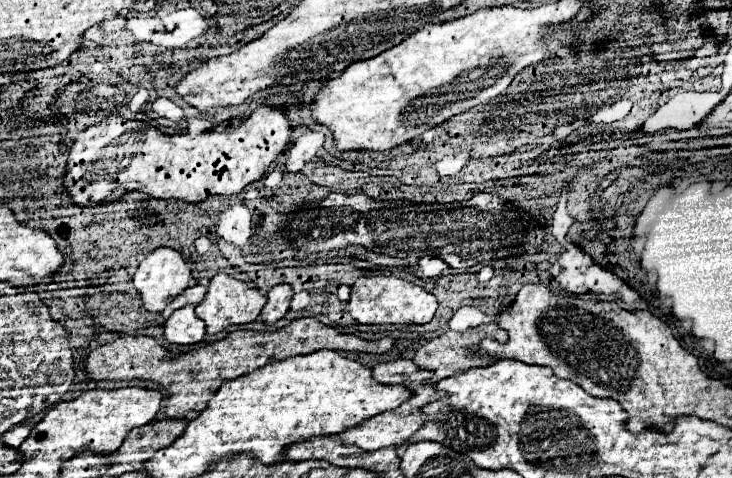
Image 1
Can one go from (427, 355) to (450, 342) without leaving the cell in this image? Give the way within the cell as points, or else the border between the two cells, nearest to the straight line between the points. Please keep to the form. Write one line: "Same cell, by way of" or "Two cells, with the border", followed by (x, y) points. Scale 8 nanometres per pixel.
Same cell, by way of (440, 354)

